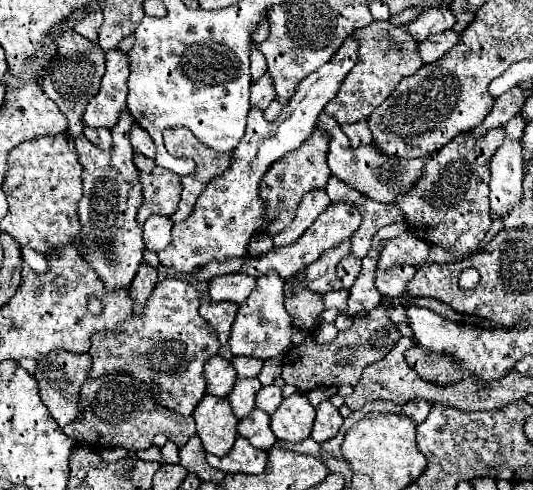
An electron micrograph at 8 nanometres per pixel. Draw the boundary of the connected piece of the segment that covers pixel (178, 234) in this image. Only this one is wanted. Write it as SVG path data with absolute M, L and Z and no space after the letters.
M347 38L327 64L309 74L297 86L293 98L283 106L277 122L267 122L263 118L262 110L258 108L249 112L245 136L233 150L229 168L209 182L209 186L197 198L193 212L183 222L173 224L171 244L157 254L165 266L175 268L179 272L195 272L211 260L221 262L225 258L247 254L247 244L251 236L255 236L259 230L263 230L263 226L267 226L267 218L263 218L267 206L259 198L259 184L263 174L271 168L275 160L299 148L301 142L311 134L323 106L335 96L341 86L341 80L355 66L355 62L357 46L351 38Z

